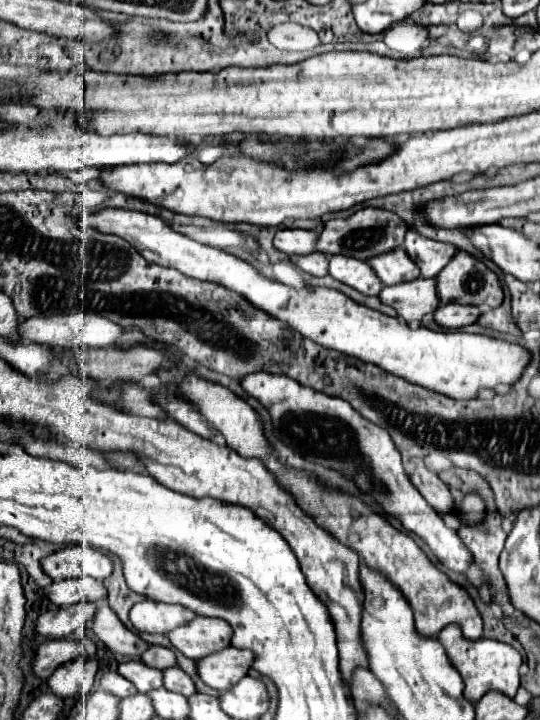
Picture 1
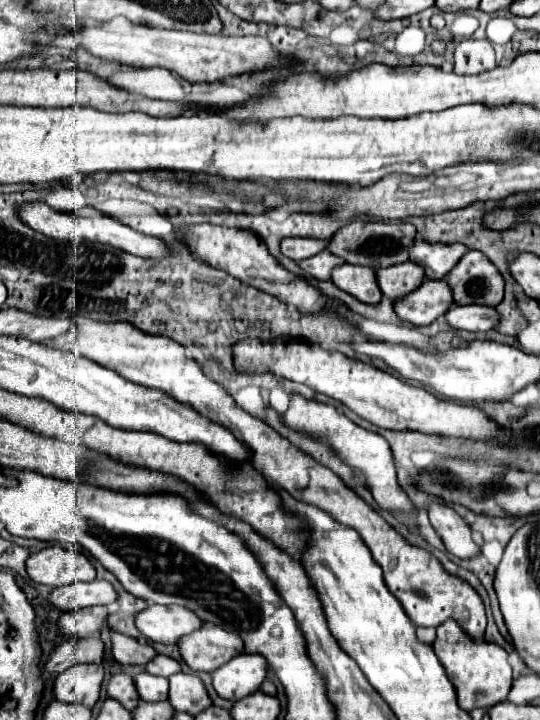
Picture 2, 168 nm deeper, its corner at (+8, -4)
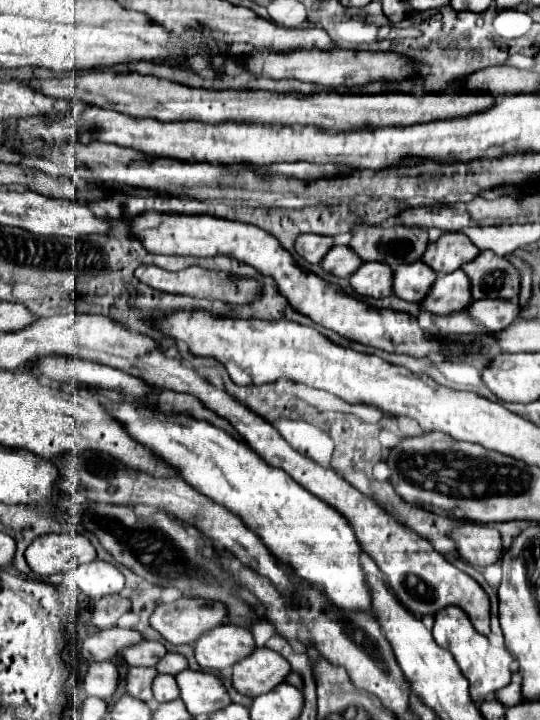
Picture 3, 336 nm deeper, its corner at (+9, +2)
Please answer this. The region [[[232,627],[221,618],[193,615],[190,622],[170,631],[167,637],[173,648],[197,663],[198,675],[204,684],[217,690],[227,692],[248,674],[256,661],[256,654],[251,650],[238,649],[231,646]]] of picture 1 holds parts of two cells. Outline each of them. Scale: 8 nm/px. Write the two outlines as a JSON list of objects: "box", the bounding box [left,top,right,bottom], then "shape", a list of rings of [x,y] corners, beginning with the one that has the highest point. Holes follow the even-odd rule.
[{"box":[167,615,232,663],"shape":[[[199,615],[167,634],[173,648],[196,663],[230,646],[232,636],[232,627],[226,620]]]},{"box":[198,646,256,692],"shape":[[[228,646],[198,661],[198,675],[204,684],[217,690],[227,692],[248,674],[256,661],[256,654],[251,650]]]}]

